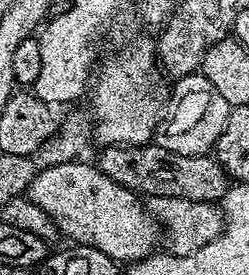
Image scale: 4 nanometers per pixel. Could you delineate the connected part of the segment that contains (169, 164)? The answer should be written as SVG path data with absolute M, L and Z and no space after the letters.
M157 143L146 145L109 145L97 159L98 169L109 179L121 183L121 187L148 197L180 197L194 201L222 202L229 188L226 169L214 156L177 155Z

